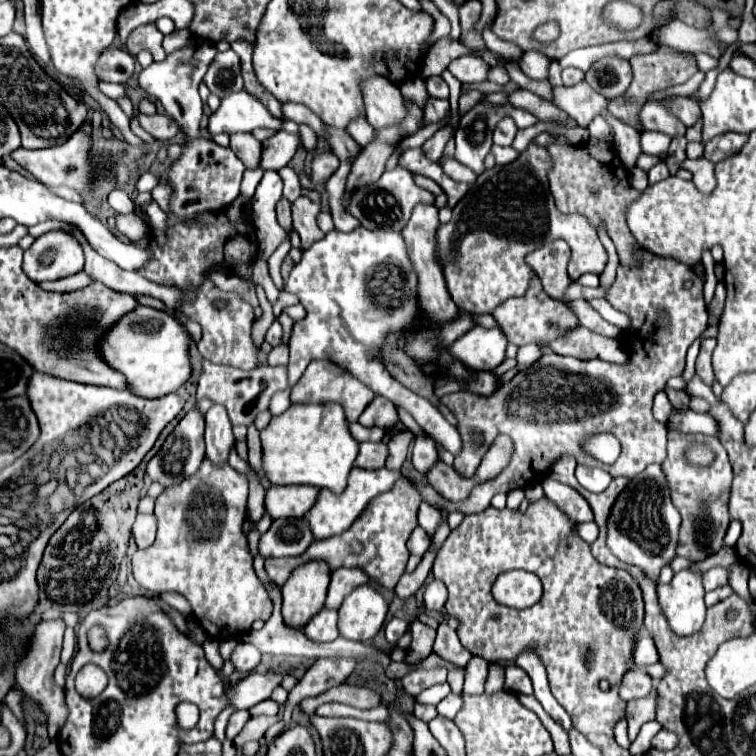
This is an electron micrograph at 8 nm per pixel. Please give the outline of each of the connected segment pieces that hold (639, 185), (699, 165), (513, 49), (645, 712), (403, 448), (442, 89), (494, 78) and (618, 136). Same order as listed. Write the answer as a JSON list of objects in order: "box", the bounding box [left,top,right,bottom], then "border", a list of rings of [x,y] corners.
[{"box":[631,168,649,190],"border":[[[633,168],[631,170],[631,186],[635,188],[635,190],[645,190],[649,184],[647,184],[647,172],[643,172],[641,168]]]},{"box":[681,158,715,192],"border":[[[705,158],[697,160],[683,160],[681,168],[689,170],[693,174],[693,182],[701,192],[711,192],[715,188],[715,174],[713,174],[713,164]]]},{"box":[483,28,523,62],"border":[[[485,28],[485,32],[483,32],[483,40],[485,40],[487,48],[491,52],[495,52],[497,56],[501,56],[503,60],[511,60],[511,62],[519,62],[521,60],[521,54],[523,54],[521,48],[515,46],[515,44],[511,44],[511,42],[499,40],[489,28]]]},{"box":[627,690,657,740],"border":[[[653,690],[651,694],[647,694],[645,698],[639,698],[639,700],[631,700],[627,702],[627,722],[629,722],[629,740],[635,740],[641,724],[649,722],[649,720],[655,720],[655,714],[657,714],[657,692]]]},{"box":[385,432,407,468],"border":[[[399,432],[399,434],[395,434],[391,440],[389,440],[389,458],[387,458],[387,464],[385,466],[389,466],[389,468],[401,468],[401,464],[403,464],[403,460],[405,460],[405,456],[407,456],[407,440],[403,440],[403,436],[405,436],[405,432]]]},{"box":[425,76,449,98],"border":[[[429,76],[425,78],[425,88],[435,98],[449,98],[449,88],[441,76]]]},{"box":[487,66,509,86],"border":[[[493,66],[493,68],[489,68],[487,80],[489,80],[489,82],[505,86],[505,84],[509,82],[509,76],[507,76],[507,72],[505,72],[505,68],[503,68],[503,66]]]},{"box":[603,112,641,166],"border":[[[605,112],[603,116],[605,116],[607,124],[609,124],[611,130],[613,130],[613,140],[615,140],[615,152],[617,152],[617,156],[619,156],[623,162],[635,166],[635,160],[637,160],[637,156],[639,156],[639,152],[641,152],[639,132],[637,132],[635,128],[631,128],[629,124],[617,120],[617,118],[615,118],[613,114],[609,114],[609,112]]]}]

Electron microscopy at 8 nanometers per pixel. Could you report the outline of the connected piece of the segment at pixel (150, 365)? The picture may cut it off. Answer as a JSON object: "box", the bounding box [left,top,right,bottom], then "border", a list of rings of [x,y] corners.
{"box":[103,306,195,398],"border":[[[139,306],[135,312],[131,312],[131,316],[125,316],[125,320],[121,320],[119,328],[115,328],[111,336],[107,336],[107,344],[103,344],[103,358],[107,360],[107,364],[111,364],[111,368],[127,376],[127,382],[129,382],[127,388],[131,392],[135,392],[137,396],[159,398],[159,396],[165,396],[167,392],[175,392],[181,384],[185,384],[191,378],[189,350],[193,342],[195,342],[193,336],[171,314],[149,306]]]}

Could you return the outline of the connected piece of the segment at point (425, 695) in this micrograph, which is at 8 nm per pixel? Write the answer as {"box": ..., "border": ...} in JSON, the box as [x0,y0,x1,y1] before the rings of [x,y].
{"box":[415,684,449,706],"border":[[[437,684],[437,686],[431,686],[427,690],[423,690],[419,696],[415,696],[415,700],[419,704],[431,704],[431,706],[437,706],[445,696],[449,694],[449,684]]]}

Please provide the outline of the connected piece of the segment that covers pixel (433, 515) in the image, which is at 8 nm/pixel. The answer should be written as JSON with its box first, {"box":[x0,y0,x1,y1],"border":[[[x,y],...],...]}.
{"box":[419,504,441,536],"border":[[[421,504],[419,506],[419,526],[429,534],[433,536],[435,530],[439,528],[441,524],[441,512],[437,508],[429,508],[429,504]]]}

